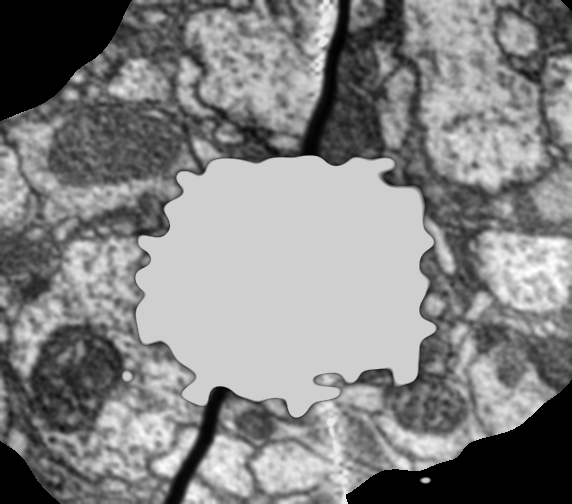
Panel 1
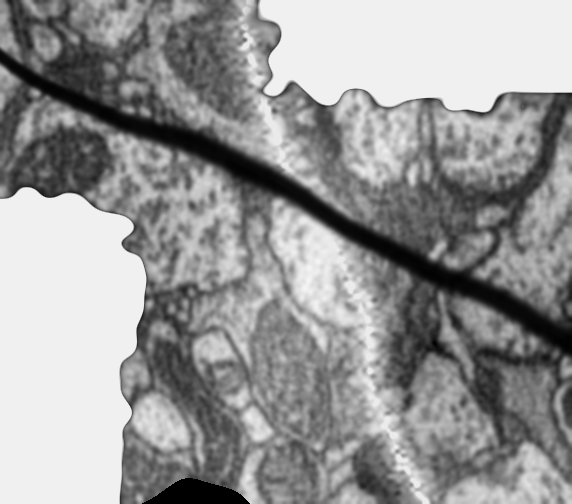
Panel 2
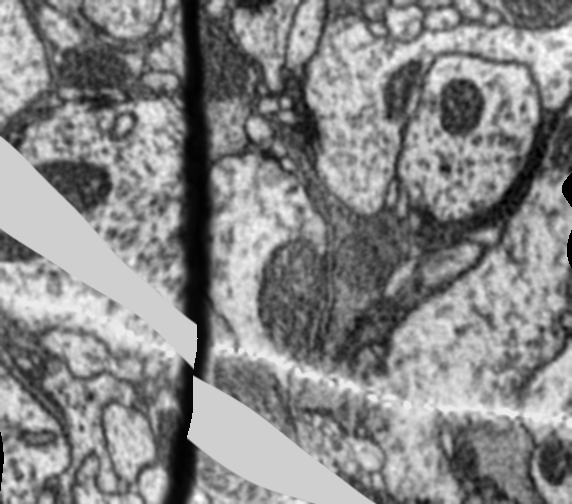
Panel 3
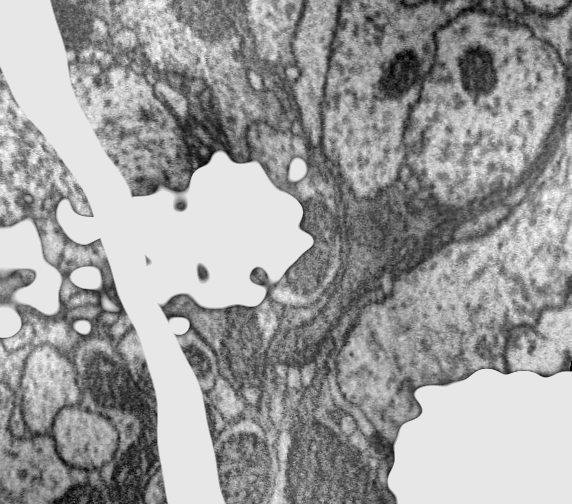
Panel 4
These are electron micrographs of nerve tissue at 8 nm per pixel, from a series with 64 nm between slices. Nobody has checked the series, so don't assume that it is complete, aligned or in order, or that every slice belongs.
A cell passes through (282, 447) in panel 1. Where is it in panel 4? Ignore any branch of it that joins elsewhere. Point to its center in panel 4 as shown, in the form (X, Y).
(85, 441)

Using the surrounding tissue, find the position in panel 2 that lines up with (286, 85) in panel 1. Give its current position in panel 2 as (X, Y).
(387, 117)

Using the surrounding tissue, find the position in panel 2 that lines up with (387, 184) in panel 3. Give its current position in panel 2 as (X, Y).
(408, 169)

